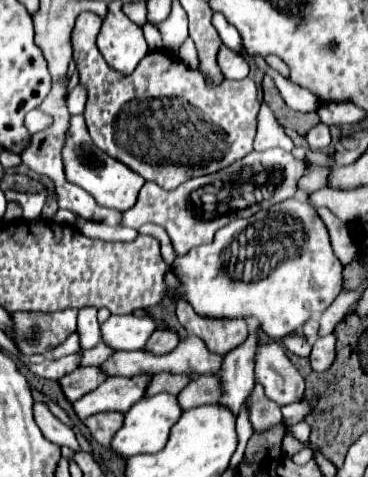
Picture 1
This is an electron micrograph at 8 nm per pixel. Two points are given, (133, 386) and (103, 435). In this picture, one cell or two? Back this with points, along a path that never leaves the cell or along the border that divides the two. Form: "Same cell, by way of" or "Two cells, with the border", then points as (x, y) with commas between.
Two cells, with the border (83, 422), (88, 417), (91, 417), (96, 413), (120, 412), (125, 414)

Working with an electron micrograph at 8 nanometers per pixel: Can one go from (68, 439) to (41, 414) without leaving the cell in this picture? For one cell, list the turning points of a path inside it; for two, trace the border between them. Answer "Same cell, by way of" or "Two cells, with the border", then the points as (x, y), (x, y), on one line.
Same cell, by way of (55, 435)

